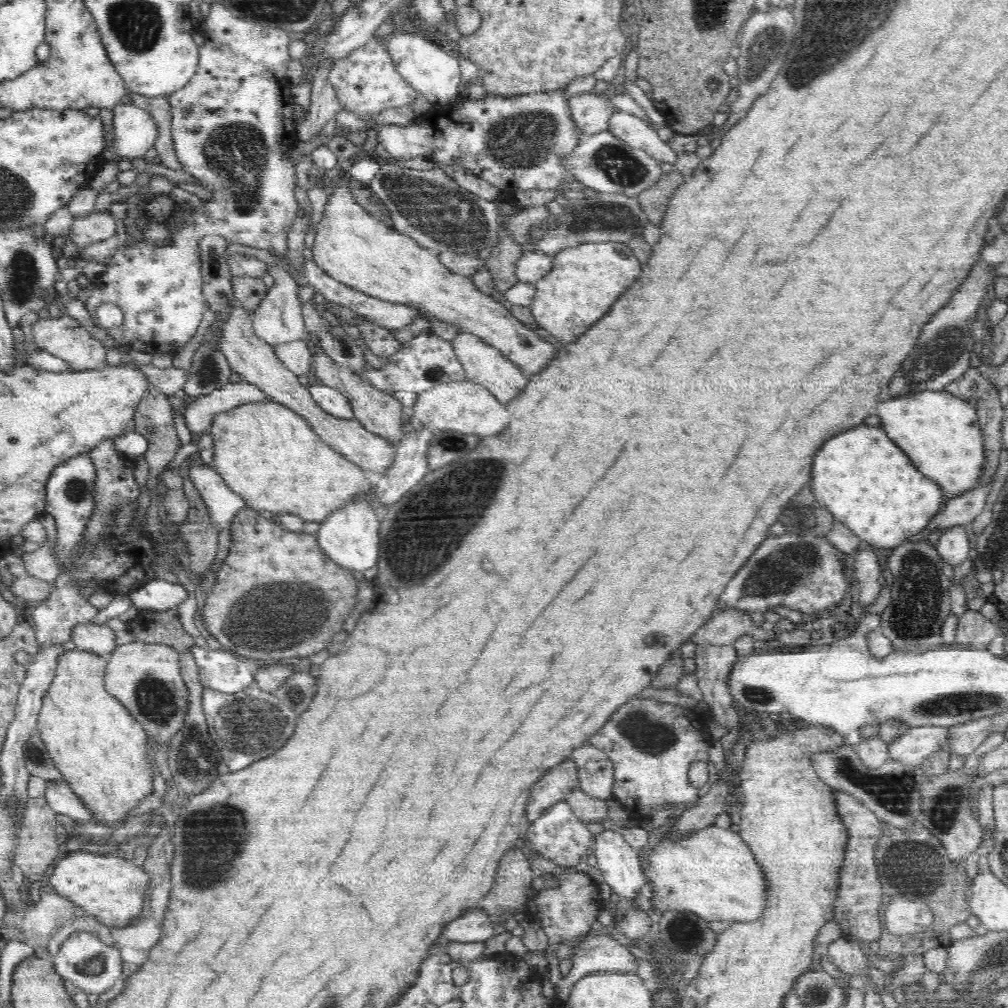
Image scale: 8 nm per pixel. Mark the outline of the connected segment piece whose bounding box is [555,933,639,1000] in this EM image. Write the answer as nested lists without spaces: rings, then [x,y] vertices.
[[[595,933],[588,934],[579,941],[572,958],[572,970],[556,984],[557,995],[567,1000],[567,994],[572,990],[576,981],[594,972],[624,972],[637,975],[639,967],[636,957],[618,943],[611,935]]]

